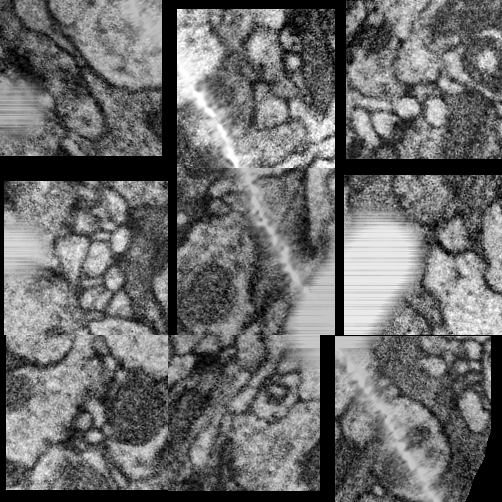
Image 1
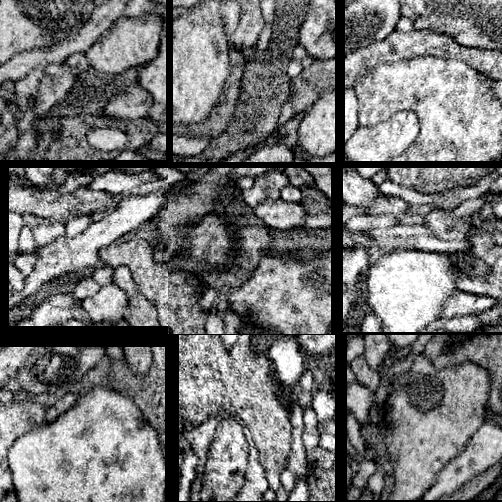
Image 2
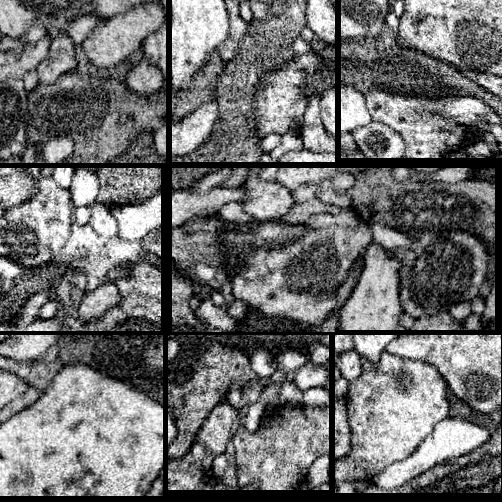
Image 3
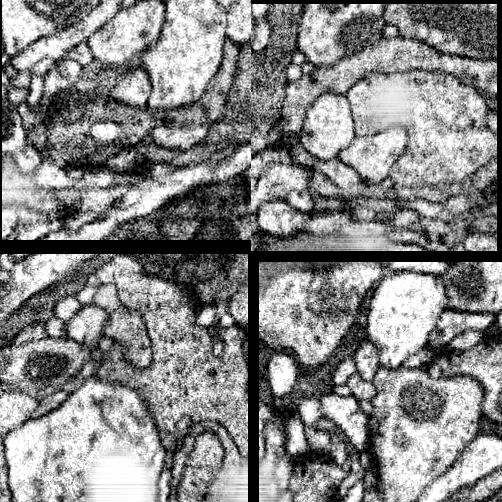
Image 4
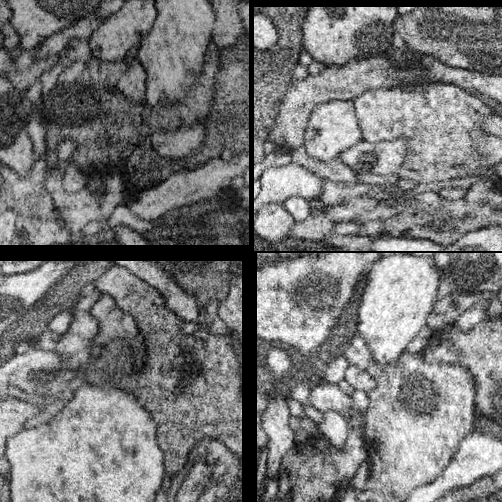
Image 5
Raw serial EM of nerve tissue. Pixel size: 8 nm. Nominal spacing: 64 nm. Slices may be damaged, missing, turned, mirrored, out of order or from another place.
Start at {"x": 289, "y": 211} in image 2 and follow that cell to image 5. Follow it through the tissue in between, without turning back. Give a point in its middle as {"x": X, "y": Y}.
{"x": 271, "y": 223}

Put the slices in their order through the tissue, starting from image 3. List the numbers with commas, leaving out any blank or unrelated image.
3, 1, 5, 4, 2

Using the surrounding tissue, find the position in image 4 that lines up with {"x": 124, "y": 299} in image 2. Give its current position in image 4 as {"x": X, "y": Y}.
{"x": 110, "y": 319}

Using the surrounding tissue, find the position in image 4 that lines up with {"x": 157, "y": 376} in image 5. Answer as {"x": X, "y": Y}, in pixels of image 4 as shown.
{"x": 160, "y": 368}

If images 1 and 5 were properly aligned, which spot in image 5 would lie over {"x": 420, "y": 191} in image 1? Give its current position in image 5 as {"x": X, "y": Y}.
{"x": 119, "y": 131}

